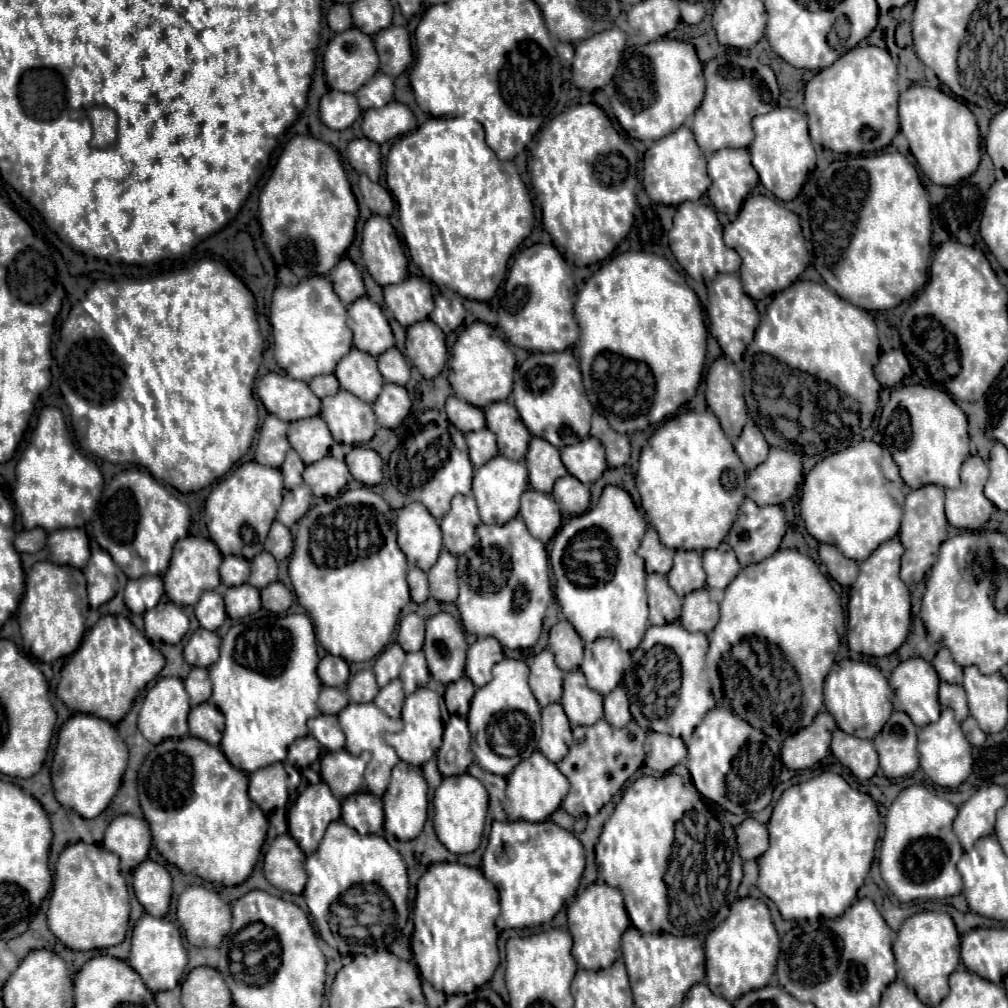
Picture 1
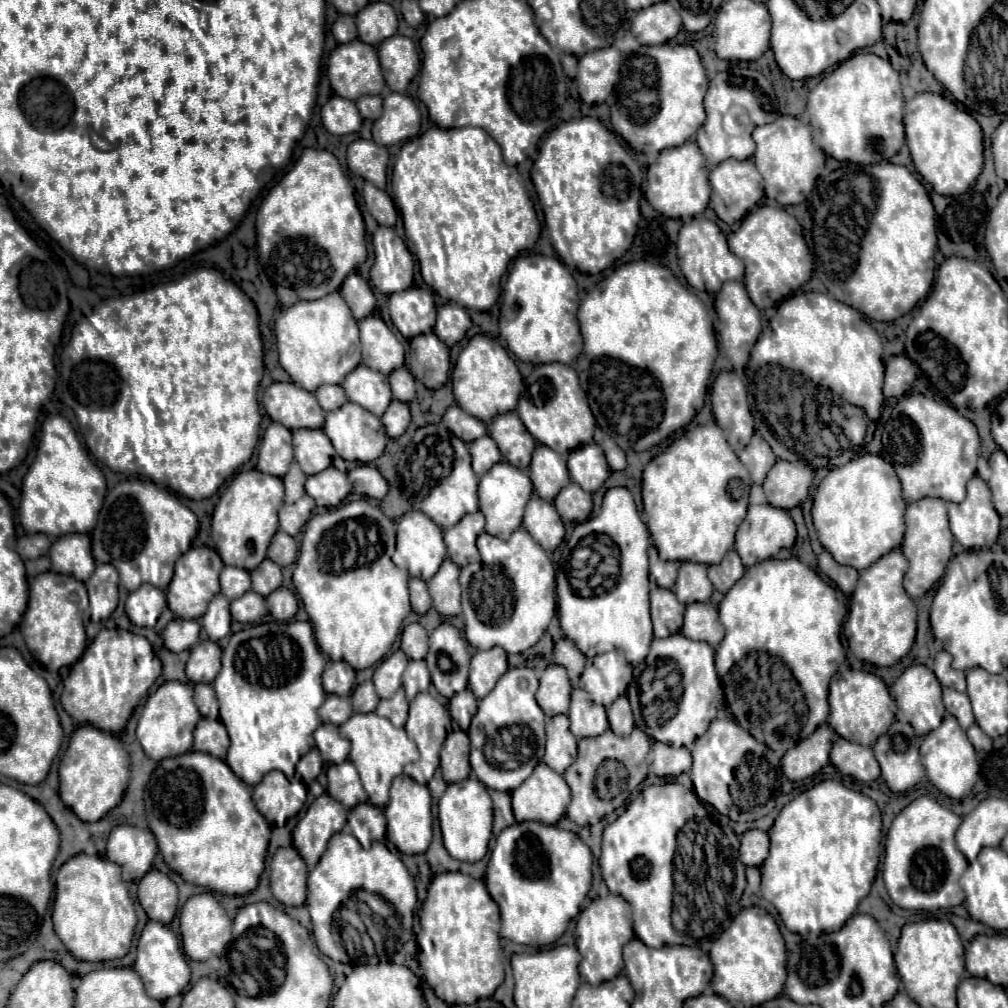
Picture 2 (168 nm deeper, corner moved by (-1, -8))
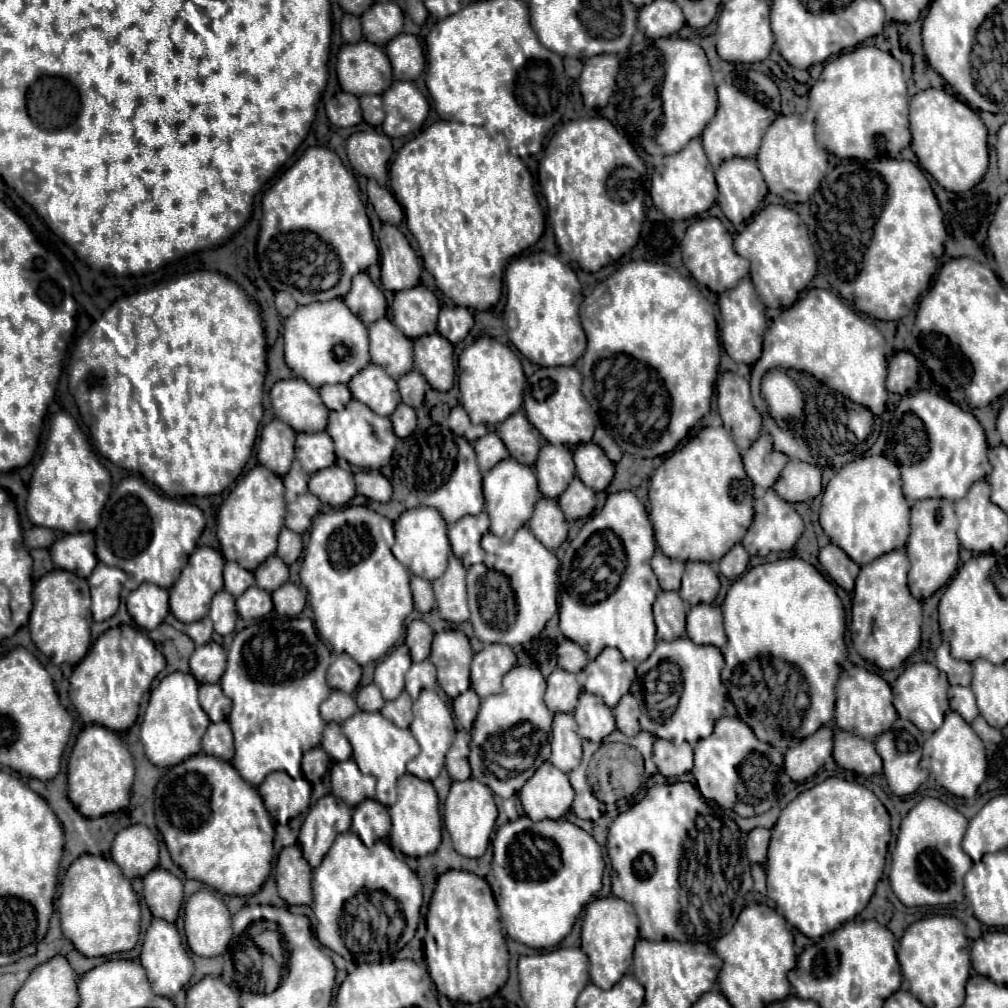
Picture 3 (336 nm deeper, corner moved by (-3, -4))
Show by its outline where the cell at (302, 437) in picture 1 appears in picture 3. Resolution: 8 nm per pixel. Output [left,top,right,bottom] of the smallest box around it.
[295,431,335,475]

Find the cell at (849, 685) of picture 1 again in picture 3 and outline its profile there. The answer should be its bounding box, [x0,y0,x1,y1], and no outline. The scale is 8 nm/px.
[835,667,897,739]

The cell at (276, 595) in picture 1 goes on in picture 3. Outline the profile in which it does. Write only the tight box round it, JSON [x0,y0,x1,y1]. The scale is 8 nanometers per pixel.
[273,581,305,617]

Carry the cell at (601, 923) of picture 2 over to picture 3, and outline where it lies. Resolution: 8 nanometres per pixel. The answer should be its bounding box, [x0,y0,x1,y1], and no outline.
[581,897,637,989]

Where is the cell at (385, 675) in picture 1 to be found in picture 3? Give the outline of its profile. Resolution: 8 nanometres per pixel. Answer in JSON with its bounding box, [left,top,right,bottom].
[373,645,411,701]

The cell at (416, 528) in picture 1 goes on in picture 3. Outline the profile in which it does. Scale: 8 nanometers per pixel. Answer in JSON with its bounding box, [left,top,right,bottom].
[391,507,451,579]

